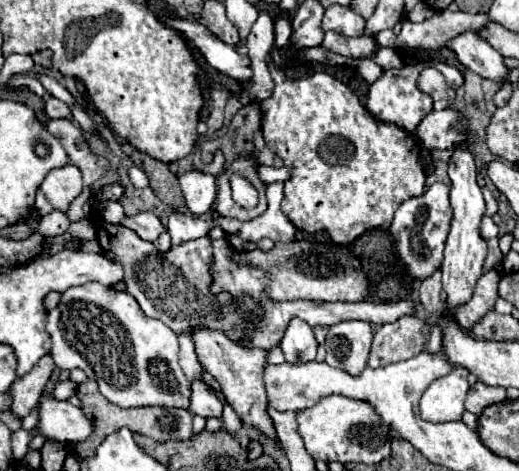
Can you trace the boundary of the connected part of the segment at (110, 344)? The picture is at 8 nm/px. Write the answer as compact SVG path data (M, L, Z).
M89 280L81 286L71 286L61 294L61 300L47 318L47 332L51 334L51 356L59 370L81 368L99 386L99 392L121 408L131 406L189 406L189 380L179 366L177 334L163 322L145 316L139 302L111 286L103 286L97 280Z

